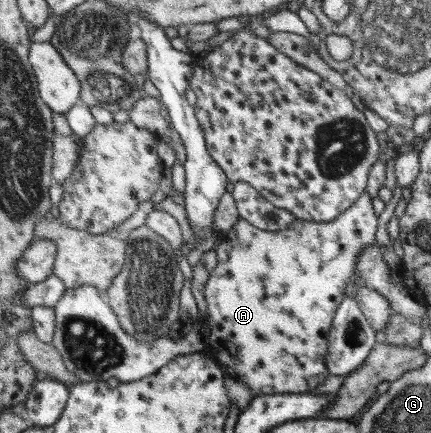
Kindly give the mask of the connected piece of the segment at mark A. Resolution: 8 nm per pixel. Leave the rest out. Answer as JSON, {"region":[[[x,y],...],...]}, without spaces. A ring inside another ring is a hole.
{"region":[[[364,192],[344,214],[340,214],[336,220],[330,222],[314,220],[296,220],[293,226],[288,226],[286,230],[262,230],[246,219],[240,219],[238,224],[225,234],[219,235],[219,244],[216,248],[217,265],[213,268],[209,279],[204,287],[204,295],[208,304],[208,314],[210,314],[205,325],[207,333],[204,334],[206,346],[210,348],[215,359],[221,364],[227,375],[238,376],[244,383],[250,385],[254,398],[256,396],[269,396],[270,394],[300,394],[311,393],[317,386],[320,386],[330,370],[326,366],[326,353],[328,353],[328,343],[330,343],[330,329],[332,321],[339,311],[342,301],[347,300],[346,283],[356,277],[356,263],[362,253],[362,247],[374,243],[374,235],[377,232],[377,216],[372,214],[370,196]]]}

